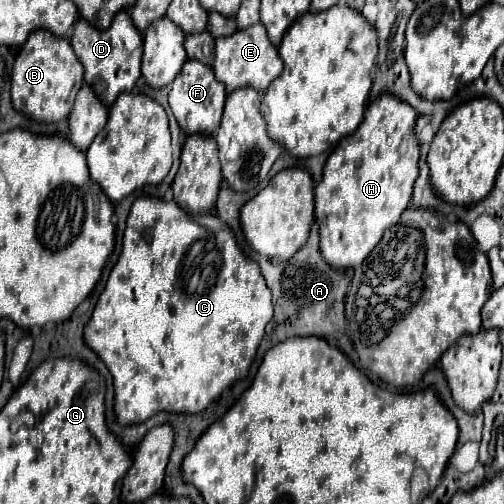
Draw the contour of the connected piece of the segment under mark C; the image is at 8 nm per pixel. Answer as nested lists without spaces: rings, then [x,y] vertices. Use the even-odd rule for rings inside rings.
[[[139,197],[131,205],[129,217],[127,217],[127,229],[123,235],[123,249],[119,253],[119,259],[115,267],[111,269],[111,275],[107,279],[107,285],[103,293],[99,295],[99,301],[93,309],[93,315],[89,323],[85,325],[85,343],[89,349],[93,349],[101,361],[107,365],[107,369],[113,375],[113,387],[115,387],[115,415],[119,425],[131,425],[131,423],[143,423],[151,415],[159,411],[169,413],[201,413],[205,407],[215,401],[223,389],[227,389],[237,379],[247,377],[249,367],[253,363],[253,357],[257,353],[257,347],[263,339],[265,325],[273,317],[273,305],[271,305],[271,291],[265,285],[265,279],[259,271],[259,265],[243,255],[243,251],[237,247],[235,235],[231,229],[213,213],[209,215],[193,215],[183,211],[175,201],[165,201],[157,197]]]

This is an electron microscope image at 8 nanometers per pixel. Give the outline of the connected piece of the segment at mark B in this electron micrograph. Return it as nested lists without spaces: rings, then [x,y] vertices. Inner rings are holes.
[[[35,29],[21,47],[11,75],[13,107],[39,123],[59,123],[71,113],[75,95],[83,85],[83,67],[71,51],[69,39],[55,37],[51,31]]]

